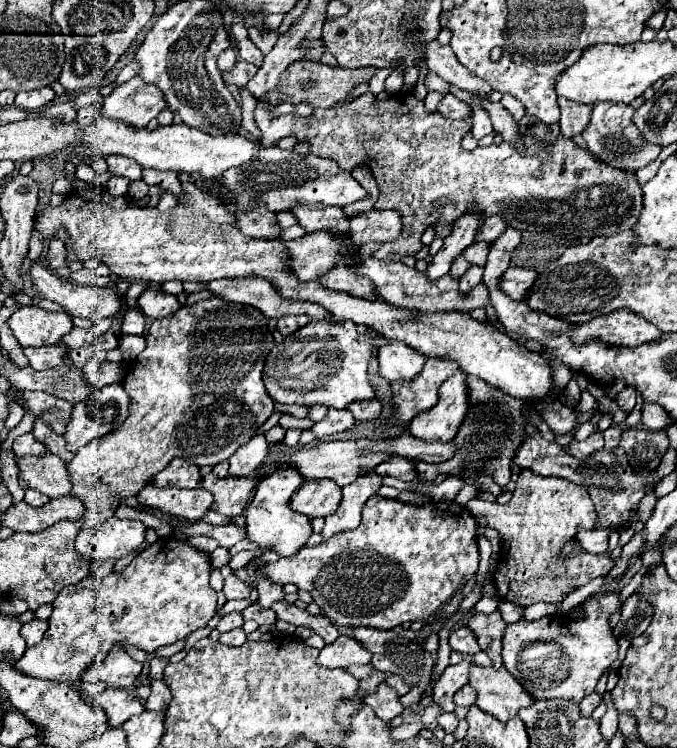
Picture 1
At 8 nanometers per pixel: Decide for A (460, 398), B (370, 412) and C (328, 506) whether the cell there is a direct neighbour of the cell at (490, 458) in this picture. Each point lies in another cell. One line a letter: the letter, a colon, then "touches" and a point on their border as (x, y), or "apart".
A: touches (466, 409)
B: apart
C: apart

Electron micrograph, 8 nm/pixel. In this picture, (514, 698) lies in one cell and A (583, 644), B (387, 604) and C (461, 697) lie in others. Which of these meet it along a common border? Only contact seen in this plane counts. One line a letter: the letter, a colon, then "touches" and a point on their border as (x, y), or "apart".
A: touches (519, 682)
B: apart
C: touches (474, 690)

